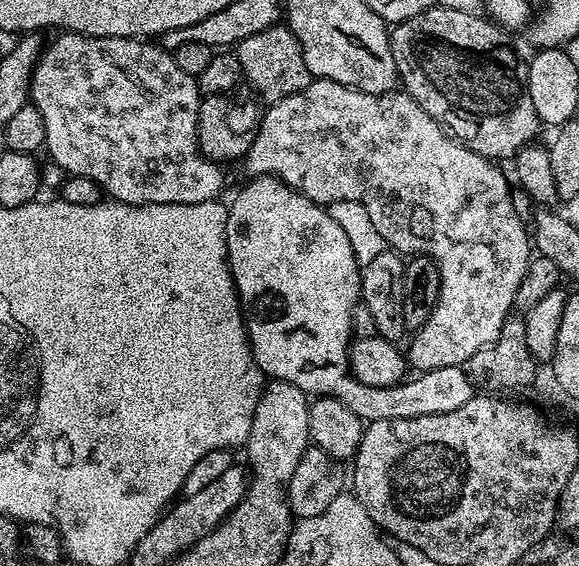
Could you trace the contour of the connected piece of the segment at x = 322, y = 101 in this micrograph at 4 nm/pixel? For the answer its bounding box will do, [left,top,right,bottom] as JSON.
[245,79,533,374]

